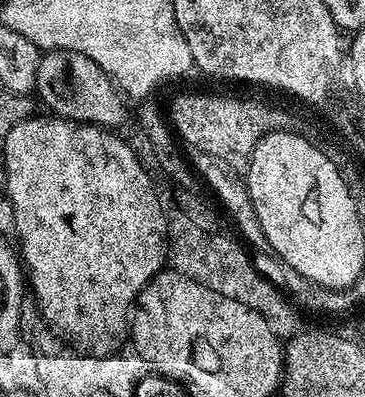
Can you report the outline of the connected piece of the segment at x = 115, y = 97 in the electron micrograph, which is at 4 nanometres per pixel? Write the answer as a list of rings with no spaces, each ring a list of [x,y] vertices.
[[[47,51],[38,60],[36,95],[47,103],[55,116],[73,119],[75,123],[93,123],[107,129],[118,129],[126,119],[127,96],[116,86],[115,80],[84,53]]]

